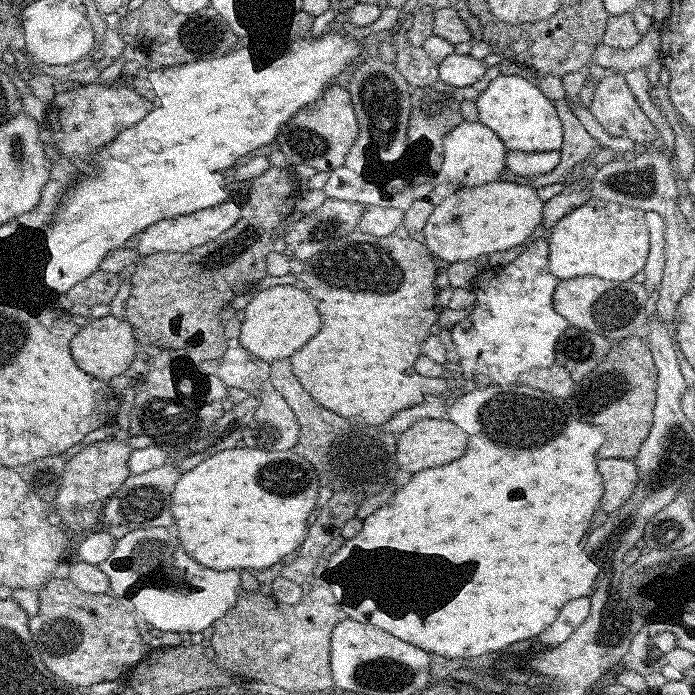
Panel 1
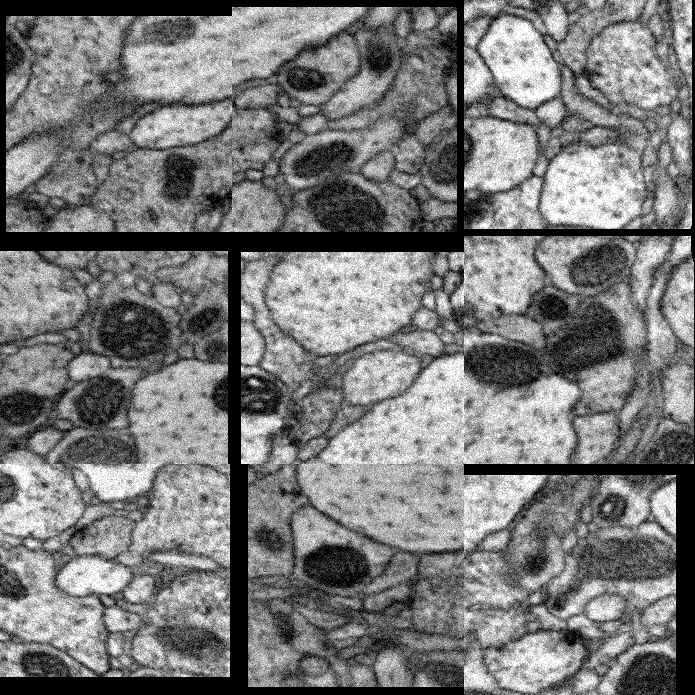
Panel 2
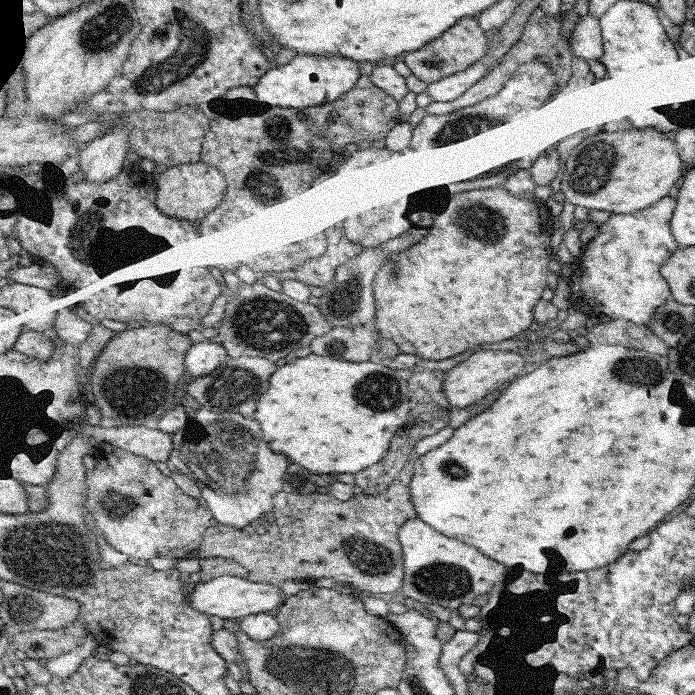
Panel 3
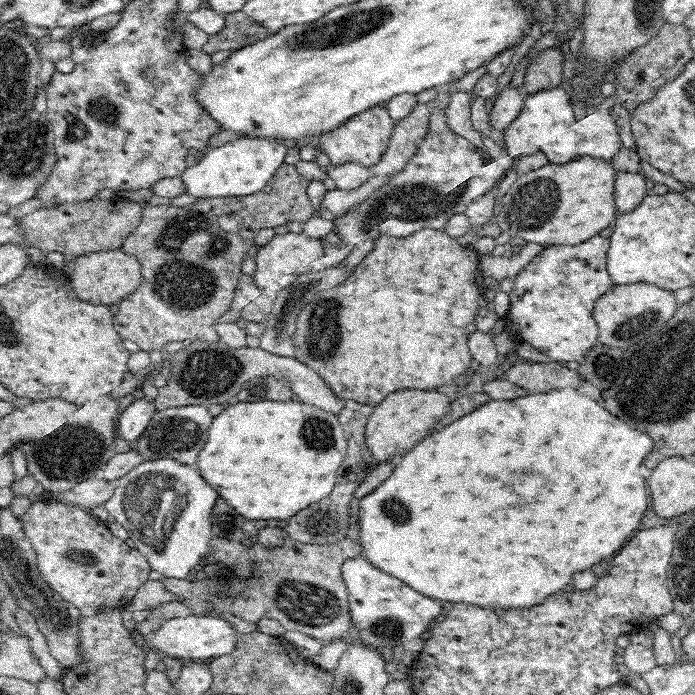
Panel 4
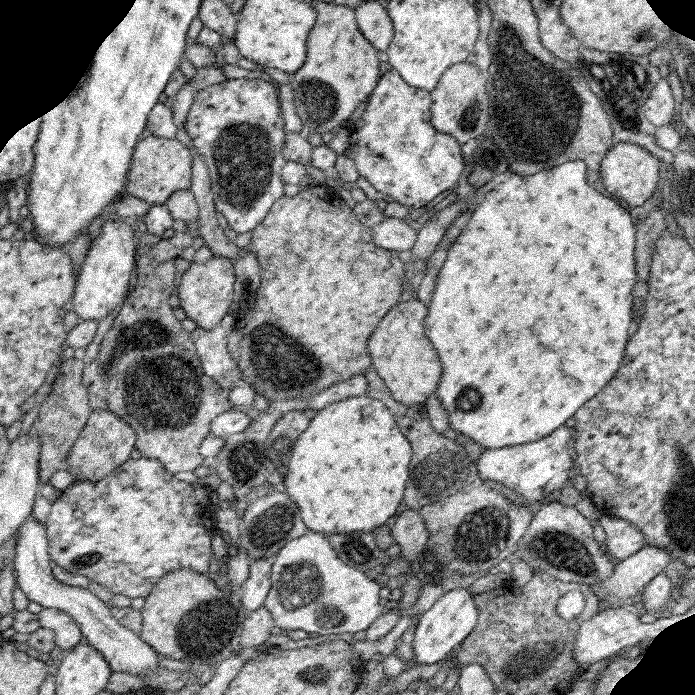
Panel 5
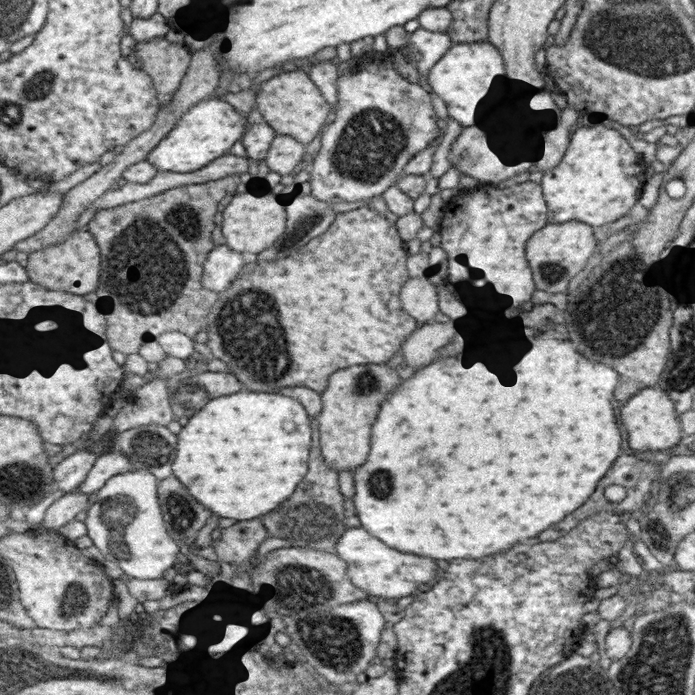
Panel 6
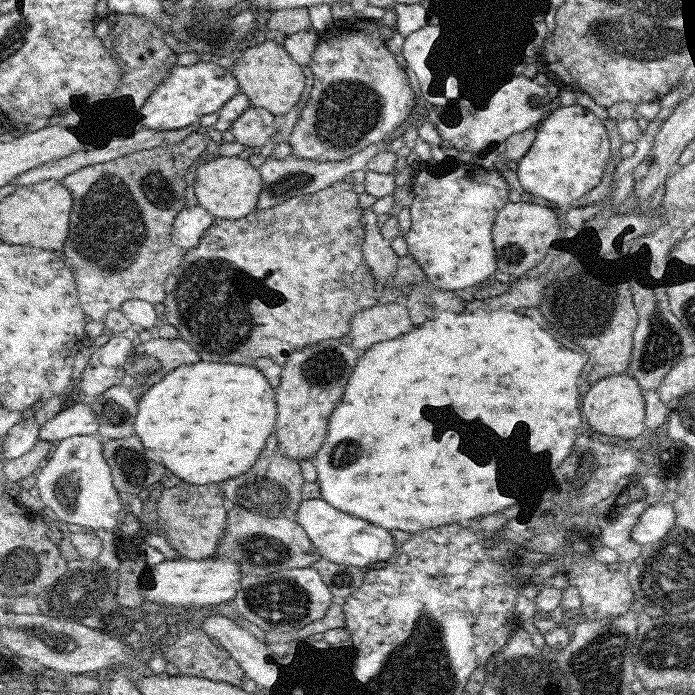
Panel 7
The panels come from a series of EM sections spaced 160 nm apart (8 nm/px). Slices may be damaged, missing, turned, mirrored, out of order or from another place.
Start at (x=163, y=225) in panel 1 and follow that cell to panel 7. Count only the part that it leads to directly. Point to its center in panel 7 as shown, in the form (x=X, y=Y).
(x=191, y=90)

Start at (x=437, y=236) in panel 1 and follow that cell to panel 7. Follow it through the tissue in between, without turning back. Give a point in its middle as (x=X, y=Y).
(x=513, y=105)

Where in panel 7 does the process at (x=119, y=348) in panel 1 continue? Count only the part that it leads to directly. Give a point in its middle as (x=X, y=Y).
(x=39, y=215)

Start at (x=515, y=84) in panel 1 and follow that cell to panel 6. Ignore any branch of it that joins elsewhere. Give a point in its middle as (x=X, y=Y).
(x=470, y=78)

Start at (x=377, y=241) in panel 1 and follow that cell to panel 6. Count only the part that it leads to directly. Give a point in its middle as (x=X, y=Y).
(x=334, y=305)

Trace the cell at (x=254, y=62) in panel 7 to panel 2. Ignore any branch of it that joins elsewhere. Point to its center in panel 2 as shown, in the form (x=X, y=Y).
(x=313, y=78)

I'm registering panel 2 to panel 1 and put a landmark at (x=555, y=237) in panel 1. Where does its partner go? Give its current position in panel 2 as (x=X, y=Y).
(x=549, y=184)

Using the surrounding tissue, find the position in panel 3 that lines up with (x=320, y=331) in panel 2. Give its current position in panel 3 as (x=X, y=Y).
(x=441, y=330)

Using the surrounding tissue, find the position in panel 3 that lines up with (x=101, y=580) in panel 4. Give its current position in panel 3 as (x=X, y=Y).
(x=160, y=530)

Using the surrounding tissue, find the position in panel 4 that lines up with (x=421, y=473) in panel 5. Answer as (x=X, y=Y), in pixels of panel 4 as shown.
(x=313, y=517)

